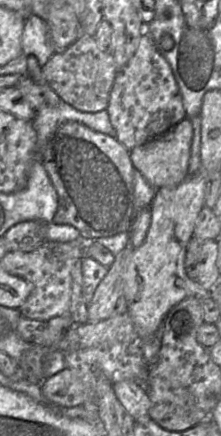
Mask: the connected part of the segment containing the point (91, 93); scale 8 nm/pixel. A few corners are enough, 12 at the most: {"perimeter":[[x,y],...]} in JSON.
{"perimeter":[[81,33],[42,67],[47,84],[80,111],[108,107],[117,68]]}

